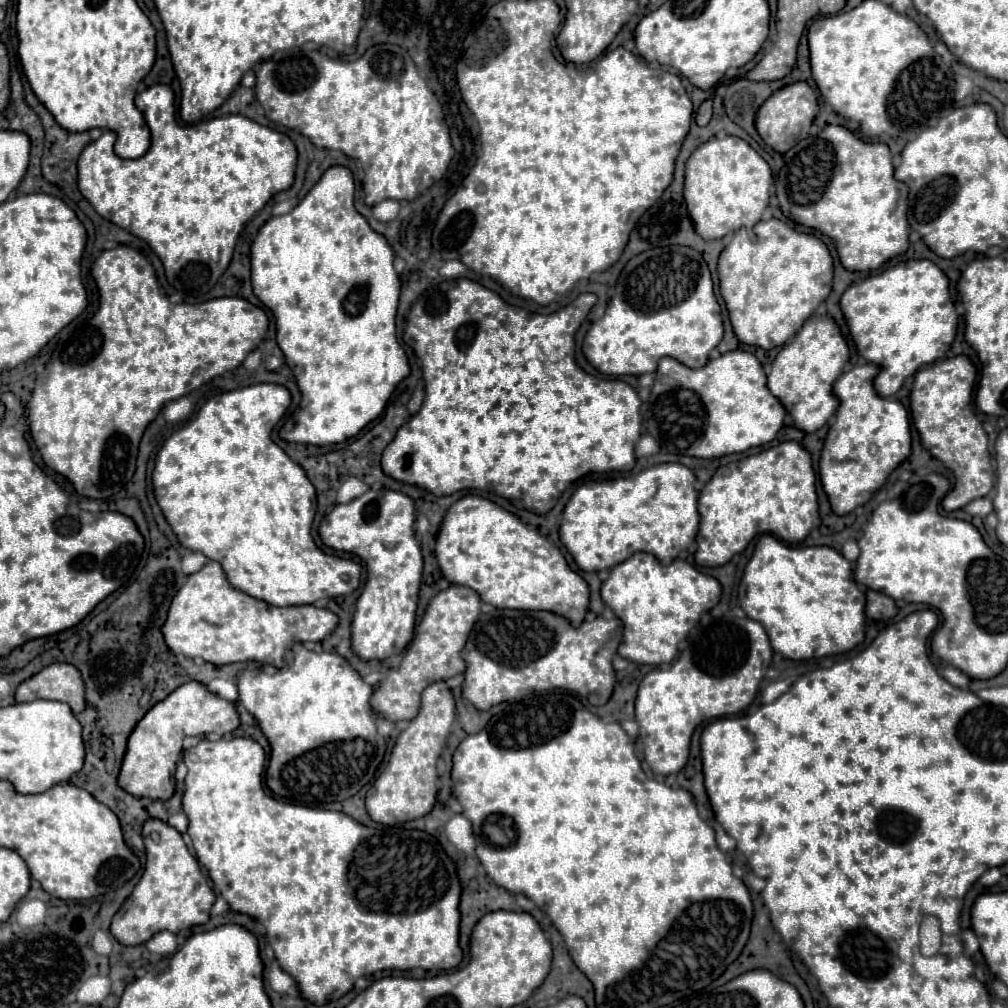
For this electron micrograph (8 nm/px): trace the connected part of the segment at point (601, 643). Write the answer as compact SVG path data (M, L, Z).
M490 604L482 606L482 616L478 618L464 650L462 658L468 668L464 672L462 696L472 702L478 710L488 710L500 702L528 696L532 692L566 688L588 698L590 704L606 704L612 696L616 674L612 668L612 658L622 642L622 622L618 618L606 620L600 615L592 620L582 622L574 628L570 620L546 610L498 610Z

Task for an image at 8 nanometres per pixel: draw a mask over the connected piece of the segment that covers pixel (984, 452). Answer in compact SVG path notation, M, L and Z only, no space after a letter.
M968 356L946 358L942 362L936 362L934 366L918 370L910 394L910 412L924 448L928 448L934 458L942 460L944 466L950 468L956 476L954 488L942 500L946 512L964 508L968 502L986 496L994 486L988 436L982 428L982 422L972 412L976 374L978 370Z

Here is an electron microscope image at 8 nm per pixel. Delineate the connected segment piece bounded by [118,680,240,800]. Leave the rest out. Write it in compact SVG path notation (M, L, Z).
M190 680L176 688L166 700L158 702L134 728L130 734L126 758L122 762L122 774L118 784L134 794L152 800L168 800L174 794L176 780L174 770L182 754L182 740L186 736L204 736L204 734L230 734L240 726L236 712L236 702L228 702L218 694L210 692L206 684Z

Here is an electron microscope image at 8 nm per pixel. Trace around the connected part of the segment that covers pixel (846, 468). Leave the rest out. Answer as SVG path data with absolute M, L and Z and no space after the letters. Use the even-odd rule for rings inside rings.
M874 364L854 366L834 384L834 394L840 398L840 408L822 448L820 480L832 510L840 516L866 504L884 484L888 474L912 452L908 412L900 400L882 398L876 394L874 378L878 372L880 366Z

